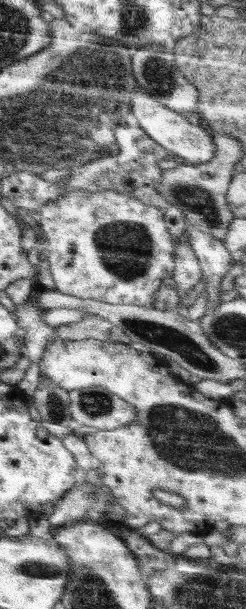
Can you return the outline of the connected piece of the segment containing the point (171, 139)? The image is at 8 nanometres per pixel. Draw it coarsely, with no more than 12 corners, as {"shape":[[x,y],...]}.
{"shape":[[147,92],[130,98],[139,127],[187,164],[216,152],[213,134]]}

